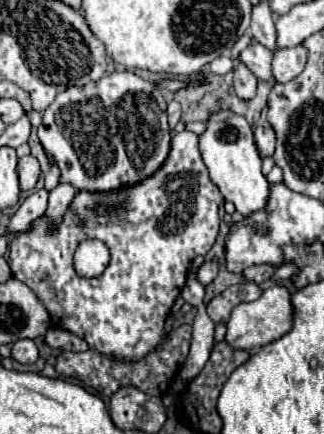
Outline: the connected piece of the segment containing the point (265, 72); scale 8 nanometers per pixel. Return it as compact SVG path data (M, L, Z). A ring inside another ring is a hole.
M254 42L244 52L240 52L238 62L248 66L248 70L258 80L270 80L272 78L272 52L266 50L262 44Z

